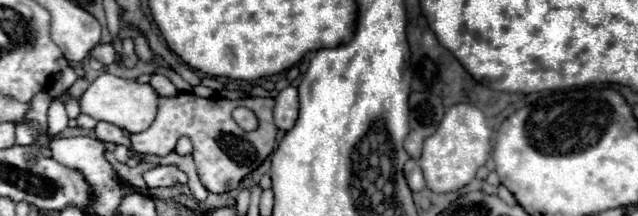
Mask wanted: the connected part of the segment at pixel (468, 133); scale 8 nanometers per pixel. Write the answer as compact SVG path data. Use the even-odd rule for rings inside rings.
M456 104L448 108L438 130L424 140L420 168L424 168L426 186L438 194L456 192L468 186L474 180L476 170L484 166L490 156L490 136L492 128L486 124L486 118L478 108L470 104Z

